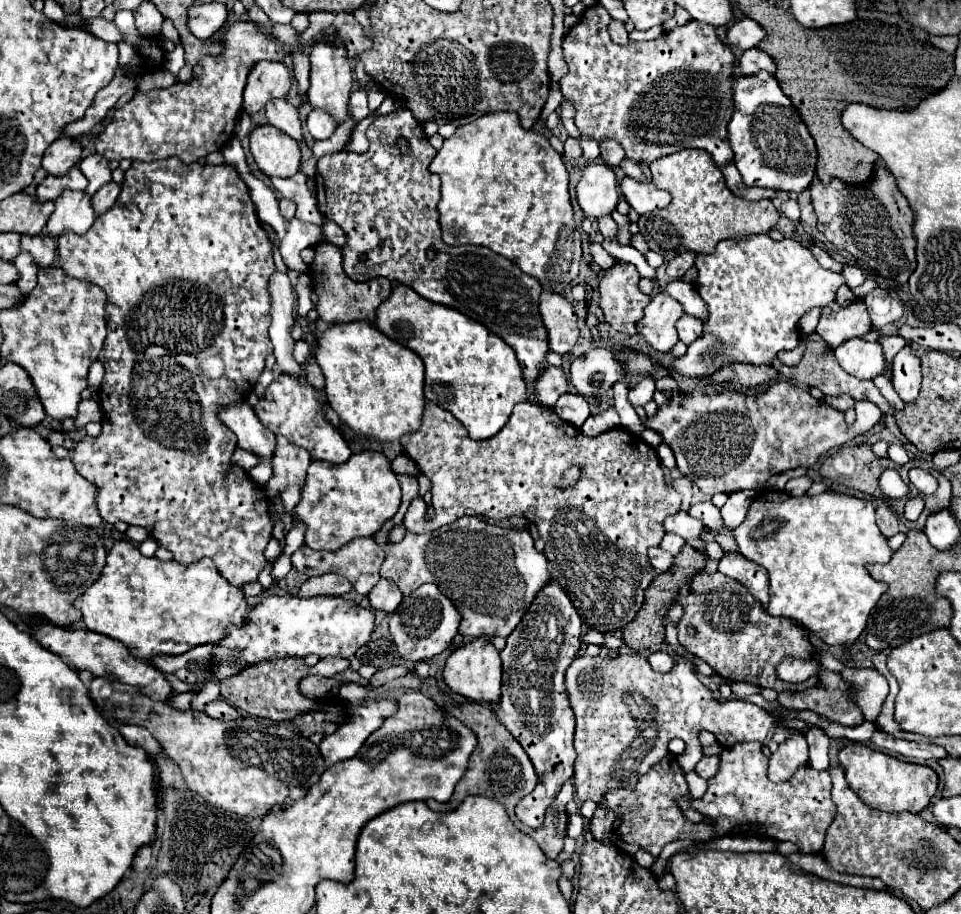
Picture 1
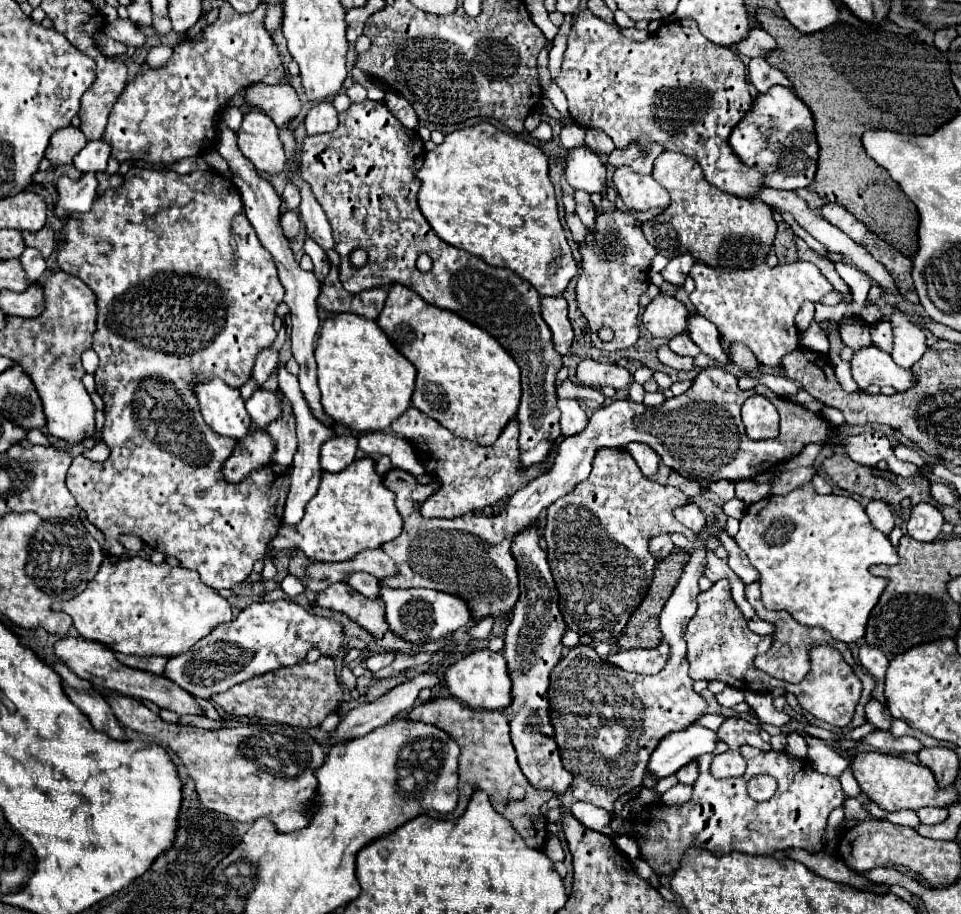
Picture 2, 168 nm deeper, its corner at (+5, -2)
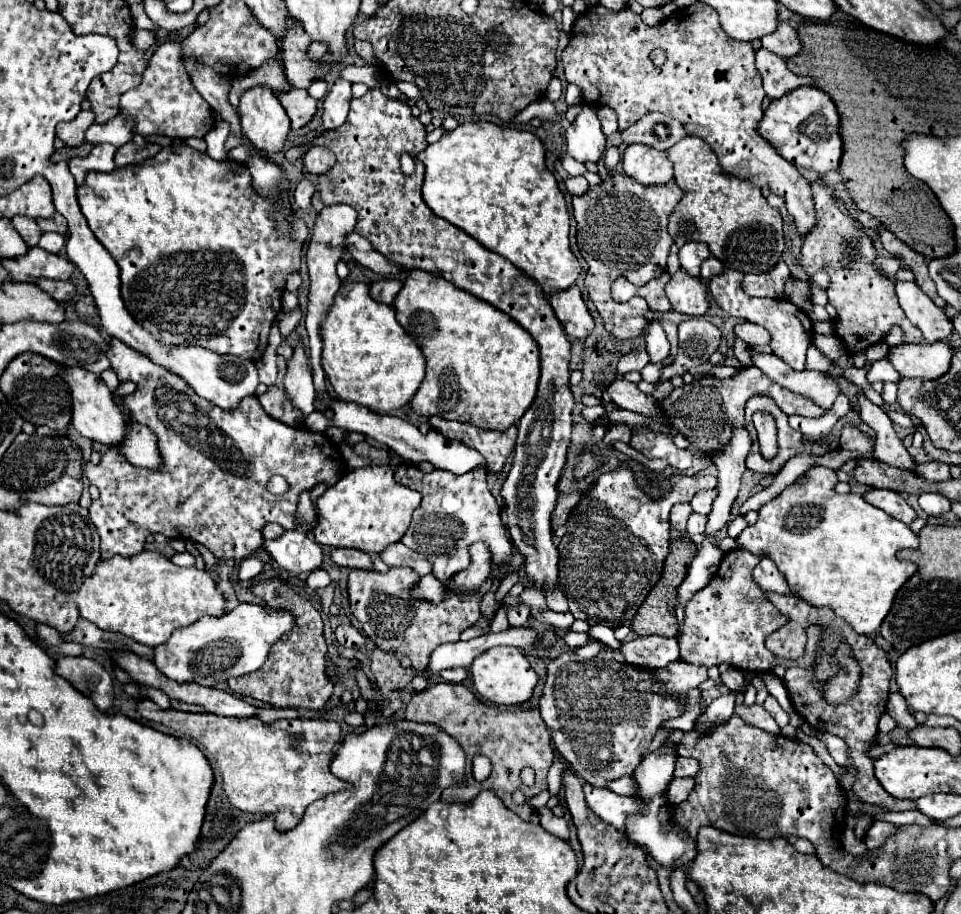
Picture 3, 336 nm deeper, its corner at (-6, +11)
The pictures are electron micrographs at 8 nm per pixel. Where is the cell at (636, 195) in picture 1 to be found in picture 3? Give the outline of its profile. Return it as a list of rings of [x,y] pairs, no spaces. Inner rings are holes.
[[[630,144],[624,150],[622,164],[624,164],[624,172],[630,174],[634,180],[642,182],[644,186],[666,184],[674,178],[674,168],[666,152],[660,152],[652,146]]]

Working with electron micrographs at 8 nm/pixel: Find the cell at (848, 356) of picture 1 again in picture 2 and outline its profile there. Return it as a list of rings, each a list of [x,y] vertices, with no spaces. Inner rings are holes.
[[[861,347],[855,351],[851,359],[851,375],[855,383],[865,389],[869,385],[891,385],[897,391],[907,391],[911,383],[915,383],[915,377],[911,371],[899,367],[889,353],[881,351],[879,347]]]

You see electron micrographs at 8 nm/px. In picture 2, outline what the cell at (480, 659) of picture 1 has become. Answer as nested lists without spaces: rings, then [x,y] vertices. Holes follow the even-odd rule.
[[[473,649],[461,661],[449,665],[443,673],[443,681],[453,697],[467,703],[473,709],[503,709],[511,703],[511,679],[507,675],[505,657],[491,649]]]

